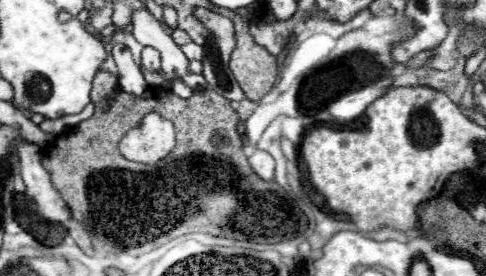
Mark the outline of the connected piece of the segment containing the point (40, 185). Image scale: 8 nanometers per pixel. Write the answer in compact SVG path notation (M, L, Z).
M18 142L20 174L26 184L26 194L36 202L36 210L50 222L66 222L70 210L58 190L50 184L50 174L42 166L42 150L32 142Z

